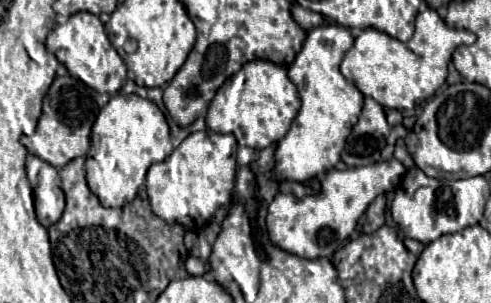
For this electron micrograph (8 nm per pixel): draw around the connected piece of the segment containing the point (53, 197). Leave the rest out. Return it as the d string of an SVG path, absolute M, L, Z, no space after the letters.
M32 154L27 155L25 168L31 188L33 188L37 220L41 226L49 228L61 218L63 208L65 208L63 190L57 186L59 182L57 170Z

